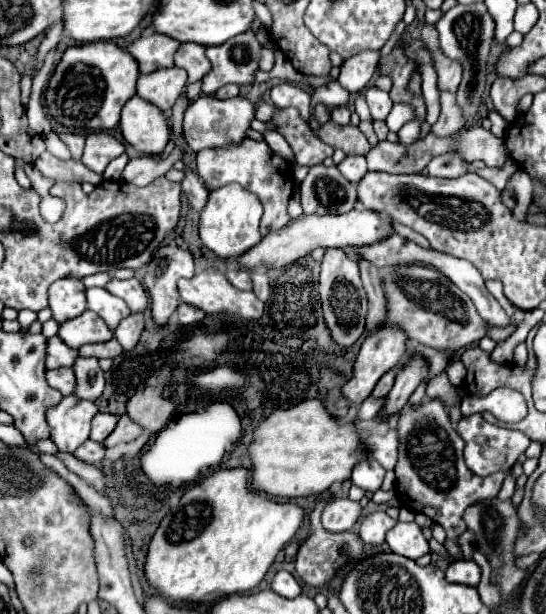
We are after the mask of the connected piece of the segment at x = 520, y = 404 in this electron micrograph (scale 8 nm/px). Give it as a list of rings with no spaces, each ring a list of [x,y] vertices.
[[[496,388],[486,398],[484,396],[464,398],[460,410],[464,416],[488,410],[502,422],[520,422],[526,416],[526,400],[516,390]]]

